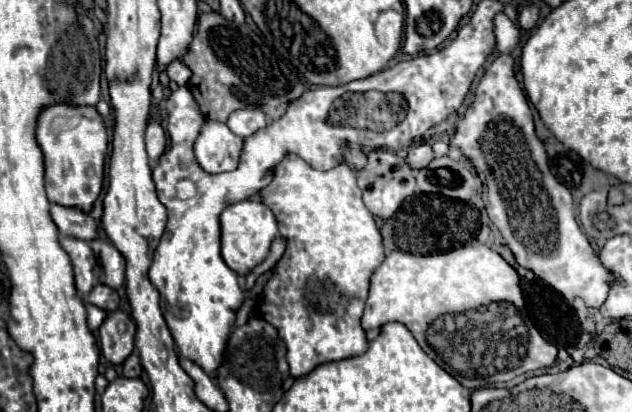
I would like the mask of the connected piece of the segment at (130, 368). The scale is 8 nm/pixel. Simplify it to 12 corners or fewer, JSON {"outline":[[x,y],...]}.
{"outline":[[133,351],[123,363],[125,377],[141,375],[139,353]]}

